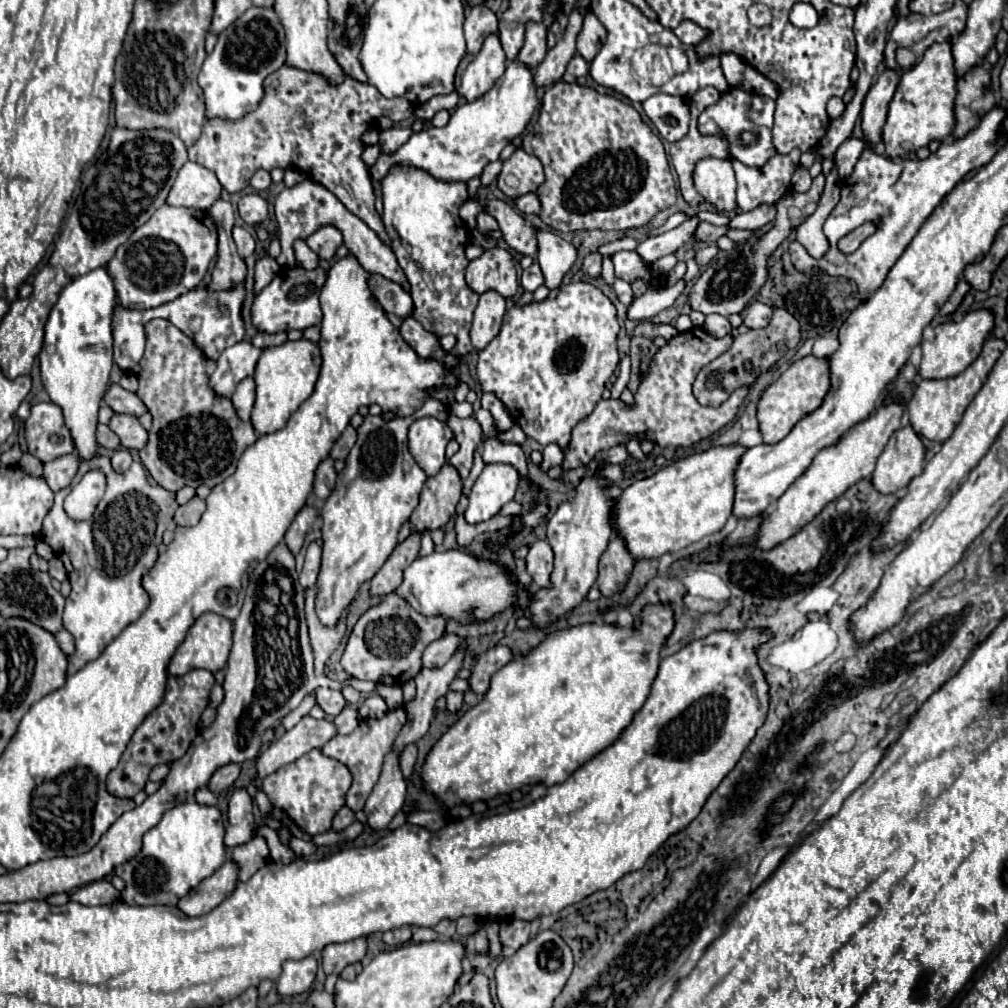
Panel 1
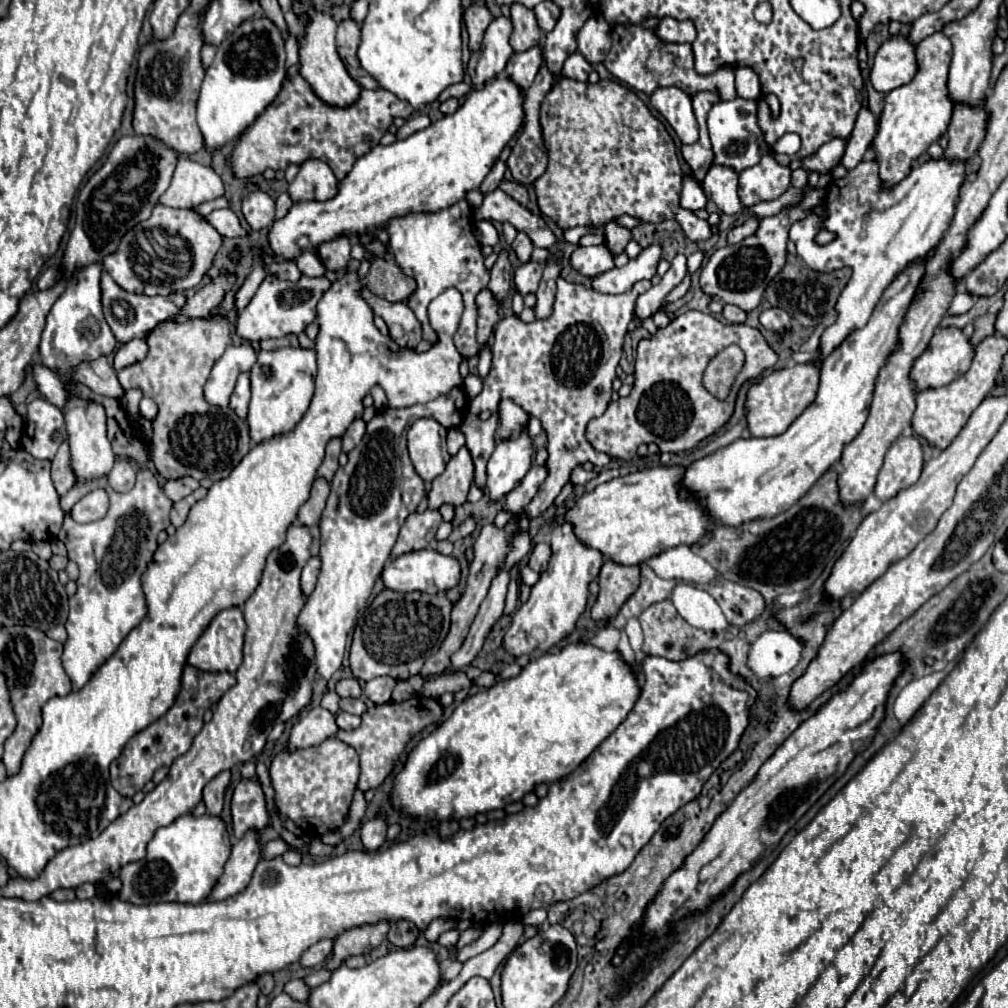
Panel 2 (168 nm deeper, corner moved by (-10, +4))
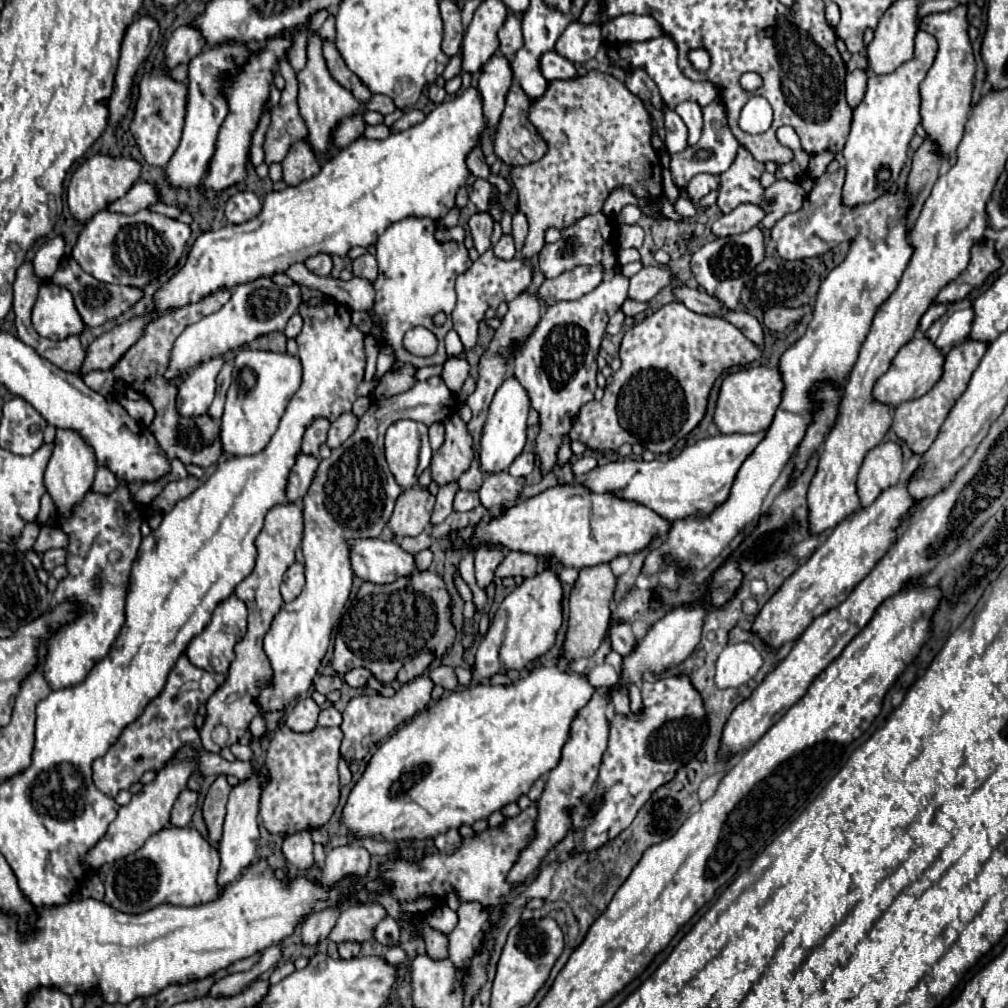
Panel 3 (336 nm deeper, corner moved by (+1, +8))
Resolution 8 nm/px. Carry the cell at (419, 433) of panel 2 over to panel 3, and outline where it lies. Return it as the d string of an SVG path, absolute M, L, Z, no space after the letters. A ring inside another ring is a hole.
M397 420L389 426L385 434L385 456L395 480L403 488L417 484L417 464L419 464L419 424L415 420Z

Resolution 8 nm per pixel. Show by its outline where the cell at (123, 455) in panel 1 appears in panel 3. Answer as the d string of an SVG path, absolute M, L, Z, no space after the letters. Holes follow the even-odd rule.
M99 466L97 468L97 474L95 474L93 490L95 492L101 492L101 494L111 494L115 488L117 488L117 476L109 468Z

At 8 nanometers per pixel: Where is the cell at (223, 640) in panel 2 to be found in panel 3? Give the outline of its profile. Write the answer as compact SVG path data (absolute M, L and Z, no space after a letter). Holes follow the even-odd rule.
M229 596L227 600L223 600L215 610L213 610L213 616L211 616L211 622L205 626L205 630L201 634L197 634L187 650L185 650L185 656L189 658L191 664L195 664L197 668L203 668L207 672L221 672L225 674L231 660L235 658L233 656L233 646L235 642L239 642L245 634L245 626L247 626L247 608L245 604L237 598L237 596ZM233 628L235 628L235 636L233 636ZM235 638L235 640L233 640Z

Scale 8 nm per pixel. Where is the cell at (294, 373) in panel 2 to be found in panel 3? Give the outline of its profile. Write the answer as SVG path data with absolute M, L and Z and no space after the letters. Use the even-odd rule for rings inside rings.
M241 350L233 362L233 382L227 392L225 412L221 418L221 442L225 454L257 454L261 452L279 426L279 418L287 408L287 402L301 386L303 366L299 356L265 352L265 350Z

